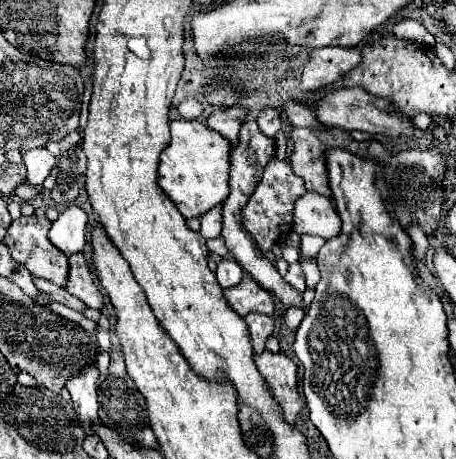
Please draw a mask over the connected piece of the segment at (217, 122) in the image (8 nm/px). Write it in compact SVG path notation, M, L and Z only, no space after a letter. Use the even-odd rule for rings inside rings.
M229 107L229 109L223 109L223 111L217 111L217 113L209 115L205 119L205 125L215 129L217 133L227 137L227 141L231 141L235 145L237 143L237 135L239 135L239 127L241 127L245 115L247 115L245 109Z

